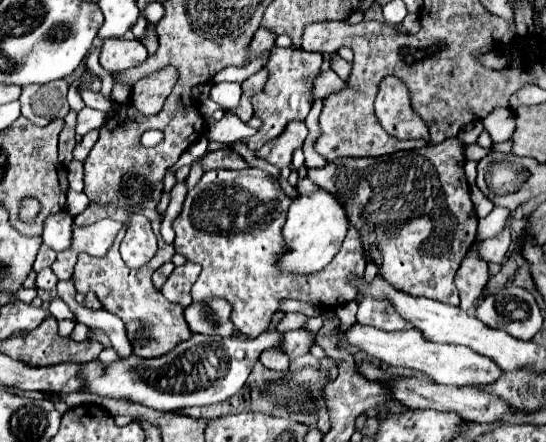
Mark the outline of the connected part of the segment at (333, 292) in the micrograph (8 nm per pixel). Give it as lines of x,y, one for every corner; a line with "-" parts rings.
249,167
241,171
227,171
227,169
217,169
217,171
205,171
199,185
191,189
185,197
183,209
177,215
173,229
177,233
175,237
175,251
183,255
187,261
199,263
201,273
193,285
193,301
211,301
211,299
227,299
233,307
231,311
231,323
235,325
237,331
257,337
263,333
271,321
271,315
279,309
277,303
281,299
299,299
299,301
309,301
319,307
339,307
351,299
357,297
357,291
347,283
347,277
351,273
363,275
365,273
365,255
361,249
361,239
357,229
349,229
345,237
343,249
333,257
333,261
321,269
321,273
301,277
293,273
277,273
273,269
273,257
281,253
281,227
287,221
287,209
291,205
291,199
283,193
279,181
269,175
263,169

